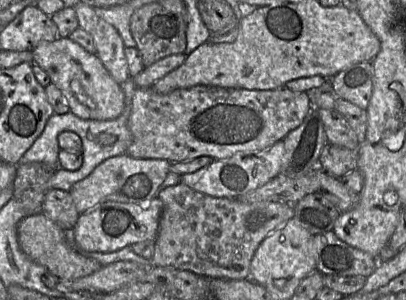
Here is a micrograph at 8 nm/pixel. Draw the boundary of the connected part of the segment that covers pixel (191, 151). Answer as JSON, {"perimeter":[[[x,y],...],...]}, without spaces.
{"perimeter":[[[196,85],[167,94],[136,88],[128,127],[133,140],[126,154],[170,163],[208,156],[222,160],[244,151],[264,150],[283,140],[312,109],[309,94],[286,86],[270,90]]]}

